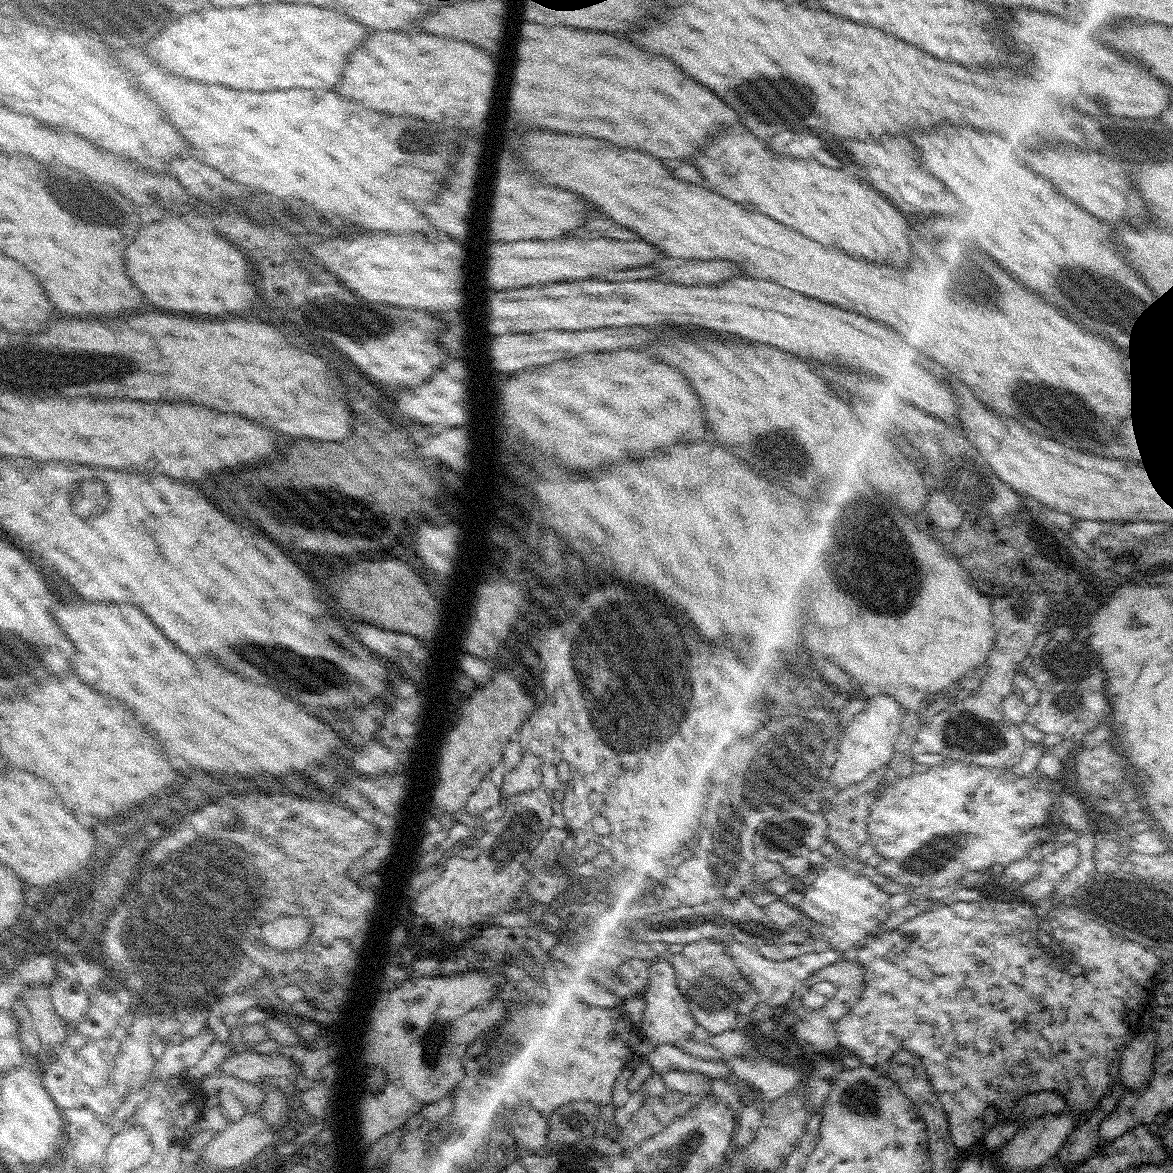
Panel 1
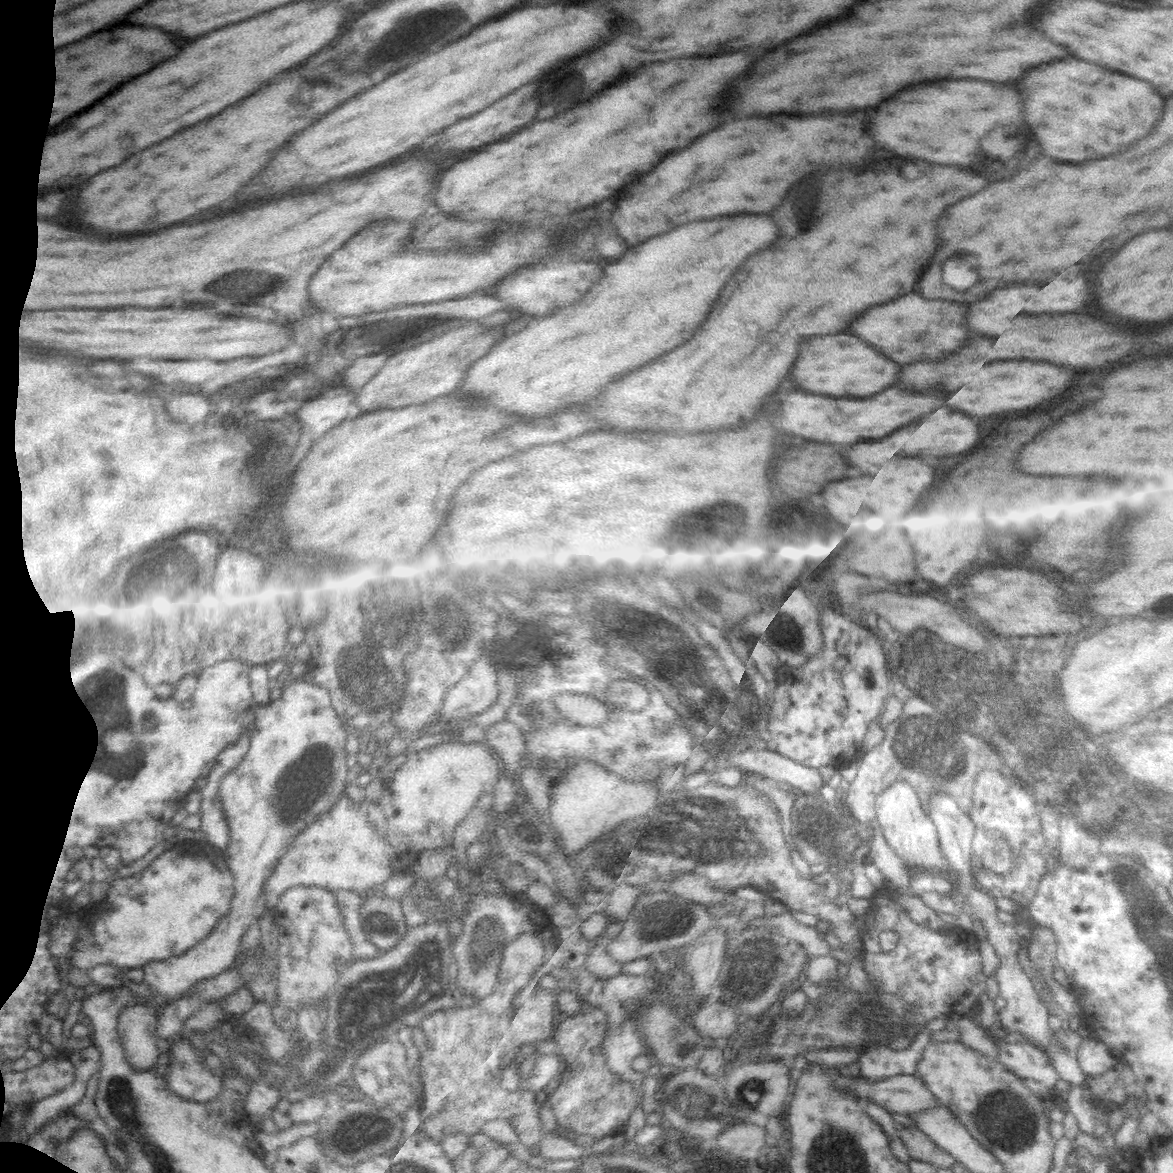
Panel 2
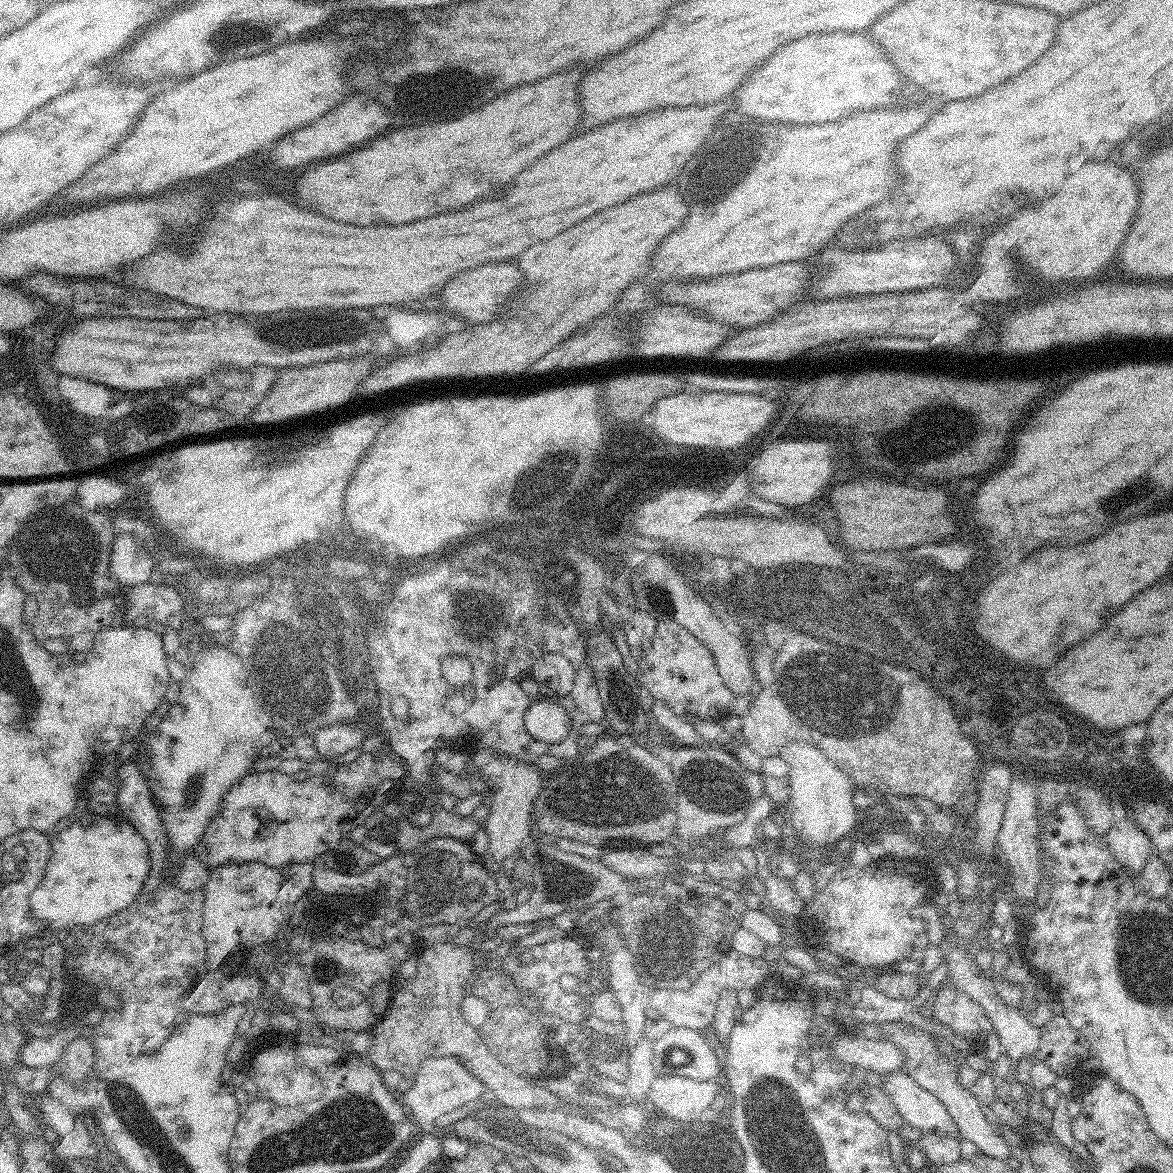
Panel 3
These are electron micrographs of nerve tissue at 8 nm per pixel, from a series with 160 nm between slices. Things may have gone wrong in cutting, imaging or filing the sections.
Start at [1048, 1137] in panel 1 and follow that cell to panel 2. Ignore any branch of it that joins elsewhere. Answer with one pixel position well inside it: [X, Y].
[294, 763]

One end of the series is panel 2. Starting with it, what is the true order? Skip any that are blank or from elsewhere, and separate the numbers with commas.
2, 3, 1

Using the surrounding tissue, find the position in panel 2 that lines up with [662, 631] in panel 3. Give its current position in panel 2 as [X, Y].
[803, 684]

